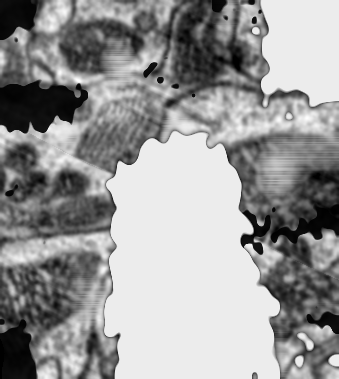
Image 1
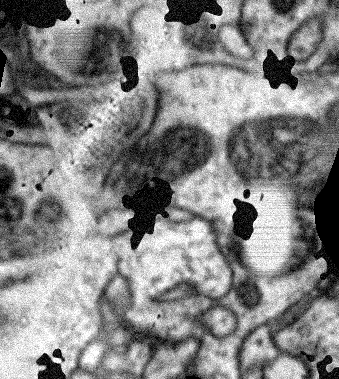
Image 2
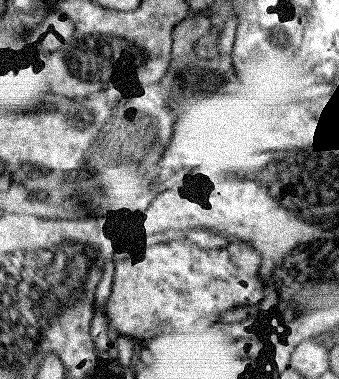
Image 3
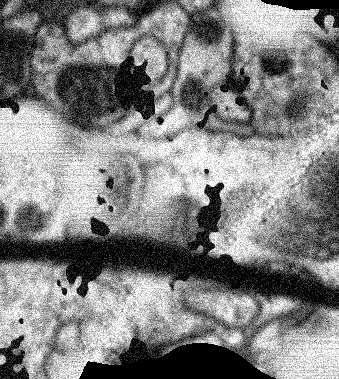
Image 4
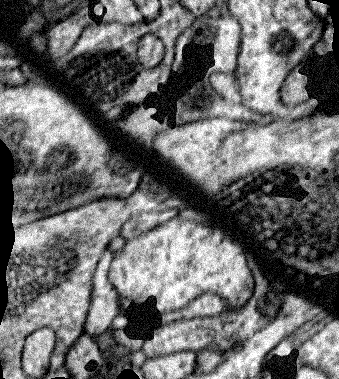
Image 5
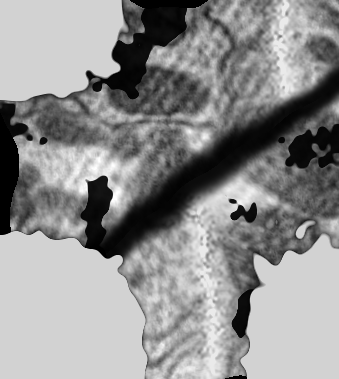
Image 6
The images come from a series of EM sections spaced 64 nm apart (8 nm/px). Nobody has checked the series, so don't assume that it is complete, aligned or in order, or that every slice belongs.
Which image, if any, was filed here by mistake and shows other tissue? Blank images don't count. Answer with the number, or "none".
none

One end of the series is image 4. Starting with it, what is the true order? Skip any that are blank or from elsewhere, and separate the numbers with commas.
4, 2, 5, 1, 3, 6

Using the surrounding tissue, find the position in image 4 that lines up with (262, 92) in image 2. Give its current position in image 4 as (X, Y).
(259, 156)

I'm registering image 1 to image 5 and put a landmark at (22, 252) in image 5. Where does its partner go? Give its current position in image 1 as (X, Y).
(33, 273)

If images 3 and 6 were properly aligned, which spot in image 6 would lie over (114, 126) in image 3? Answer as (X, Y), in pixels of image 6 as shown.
(161, 162)

